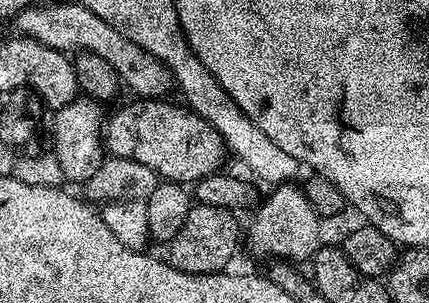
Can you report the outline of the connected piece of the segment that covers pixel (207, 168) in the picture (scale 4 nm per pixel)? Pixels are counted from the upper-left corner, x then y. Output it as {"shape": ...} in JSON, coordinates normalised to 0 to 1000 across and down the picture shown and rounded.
{"shape":[[[308,330],[301,350],[249,380],[238,416],[238,479],[263,521],[322,528],[375,591],[455,607],[506,571],[527,521],[517,449],[436,347],[408,350],[401,330]]]}

